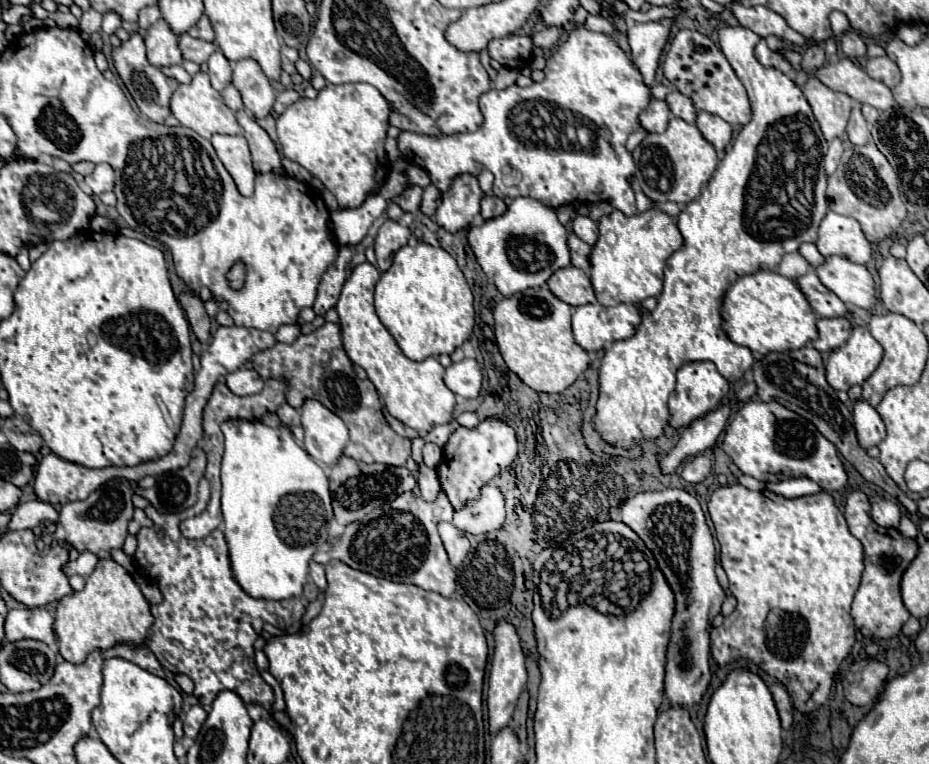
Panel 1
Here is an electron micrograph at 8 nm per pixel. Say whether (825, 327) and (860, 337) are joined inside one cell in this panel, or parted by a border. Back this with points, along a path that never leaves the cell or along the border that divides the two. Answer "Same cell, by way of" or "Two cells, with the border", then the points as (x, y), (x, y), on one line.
Two cells, with the border (826, 355), (830, 351), (835, 350), (835, 348), (842, 346), (848, 340), (854, 327)

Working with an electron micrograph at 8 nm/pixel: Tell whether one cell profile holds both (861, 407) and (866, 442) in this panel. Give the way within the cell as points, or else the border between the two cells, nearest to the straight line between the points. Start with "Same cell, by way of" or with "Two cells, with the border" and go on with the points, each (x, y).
Same cell, by way of (863, 425)

